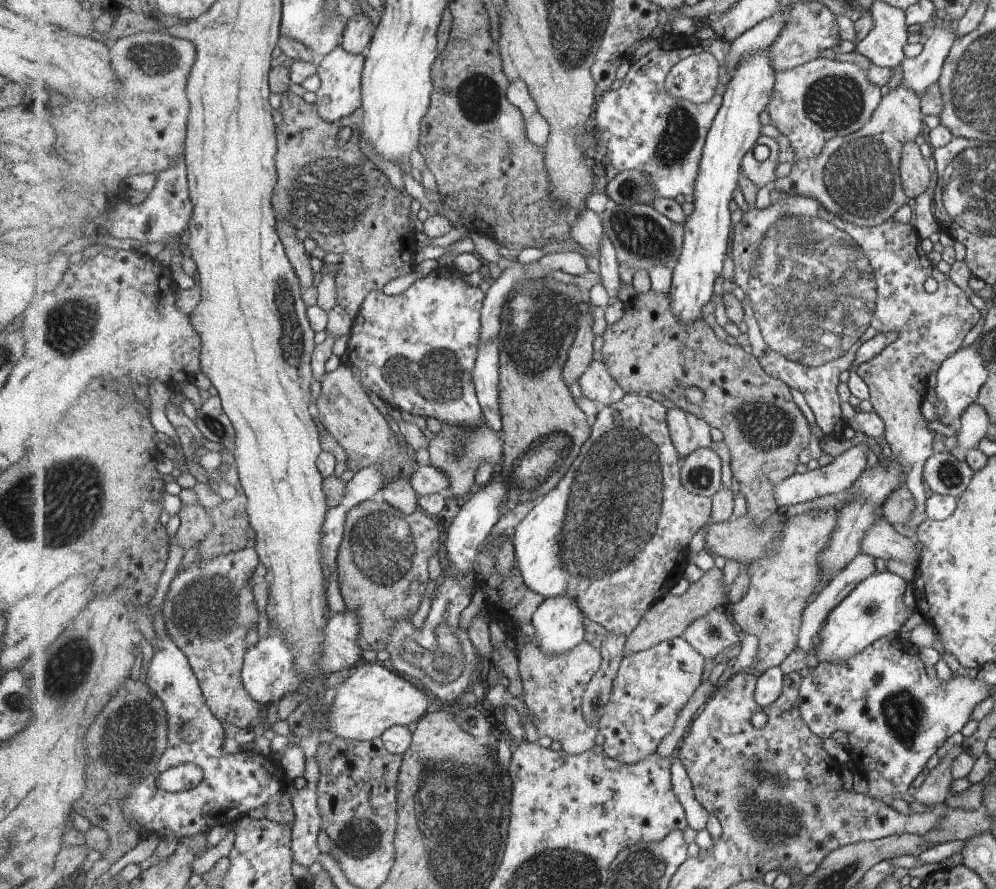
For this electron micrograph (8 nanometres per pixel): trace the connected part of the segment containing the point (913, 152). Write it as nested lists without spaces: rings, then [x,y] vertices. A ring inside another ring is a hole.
[[[909,141],[902,146],[899,174],[902,176],[902,189],[907,199],[915,198],[926,190],[931,176],[925,160],[919,154],[917,141]]]

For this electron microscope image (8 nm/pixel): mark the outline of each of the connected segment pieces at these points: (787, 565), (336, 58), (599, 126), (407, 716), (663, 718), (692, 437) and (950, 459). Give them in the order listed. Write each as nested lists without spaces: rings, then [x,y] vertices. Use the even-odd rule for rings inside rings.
[[[829,511],[827,514],[805,512],[795,517],[789,516],[778,551],[748,565],[752,583],[745,598],[737,604],[727,604],[729,616],[743,633],[753,634],[758,638],[757,660],[752,665],[758,670],[765,672],[781,666],[797,648],[804,610],[811,602],[810,596],[821,590],[819,555],[831,540],[838,516],[839,512],[836,511]]]
[[[343,46],[319,58],[318,78],[321,80],[321,86],[315,93],[315,104],[318,106],[319,114],[327,122],[337,122],[342,118],[348,119],[357,108],[362,106],[362,72],[365,62],[366,53],[356,55]]]
[[[721,38],[716,39],[700,39],[701,42],[699,44],[695,44],[695,42],[691,42],[689,40],[689,47],[681,47],[678,45],[667,45],[663,44],[660,47],[653,48],[649,53],[643,55],[641,60],[638,60],[636,63],[631,64],[631,68],[627,73],[627,78],[622,79],[622,85],[617,90],[609,90],[606,93],[603,93],[600,101],[597,102],[595,106],[595,115],[593,116],[592,126],[596,128],[597,135],[599,136],[599,144],[605,148],[605,155],[609,158],[609,162],[614,166],[615,170],[621,171],[630,171],[630,170],[640,170],[645,174],[648,174],[653,178],[653,182],[655,183],[657,192],[661,197],[665,197],[668,199],[677,198],[677,196],[681,196],[683,194],[686,198],[690,199],[696,191],[696,182],[699,178],[701,161],[704,157],[704,146],[706,145],[706,138],[708,137],[708,132],[711,130],[712,124],[714,123],[715,117],[718,115],[719,109],[722,107],[723,99],[724,99],[724,91],[726,90],[726,86],[730,81],[730,76],[727,76],[727,62],[726,62],[726,54],[730,52],[730,44],[726,41],[723,41]],[[702,52],[712,53],[715,58],[717,58],[717,62],[719,62],[719,92],[715,95],[713,100],[710,100],[708,103],[697,104],[694,102],[689,102],[677,97],[674,97],[670,92],[667,92],[666,89],[666,80],[670,74],[670,70],[682,59],[686,57],[690,57],[691,55],[697,55]]]
[[[362,662],[359,666],[351,669],[351,675],[344,680],[340,686],[332,692],[333,702],[329,706],[329,712],[326,721],[330,724],[328,729],[337,737],[343,737],[347,740],[370,741],[377,739],[391,727],[403,725],[414,728],[418,720],[423,718],[431,706],[429,692],[414,685],[411,681],[405,680],[401,675],[395,674],[385,668],[383,664]]]
[[[683,637],[626,656],[614,677],[611,698],[600,722],[599,732],[604,737],[603,754],[626,765],[636,765],[653,756],[659,744],[673,732],[681,710],[689,704],[693,694],[701,686],[705,657]]]
[[[679,407],[669,411],[670,434],[680,456],[685,458],[700,448],[709,448],[711,440],[711,425],[698,416],[685,412]]]
[[[935,453],[922,468],[922,479],[928,493],[957,498],[970,484],[974,470],[965,460],[950,453]]]

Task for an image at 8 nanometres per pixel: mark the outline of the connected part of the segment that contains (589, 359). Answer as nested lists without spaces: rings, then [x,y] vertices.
[[[584,305],[581,307],[580,324],[578,334],[570,348],[569,356],[564,367],[563,374],[568,385],[579,382],[585,372],[593,364],[593,342],[595,342],[595,333],[593,332],[593,316],[590,308]]]

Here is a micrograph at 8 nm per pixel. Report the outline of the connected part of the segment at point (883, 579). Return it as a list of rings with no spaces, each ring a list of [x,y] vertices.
[[[891,571],[876,572],[858,584],[841,604],[838,604],[820,632],[820,644],[814,651],[817,664],[846,663],[850,658],[861,654],[866,648],[886,637],[897,633],[907,622],[915,609],[908,609],[903,602],[905,582]]]

